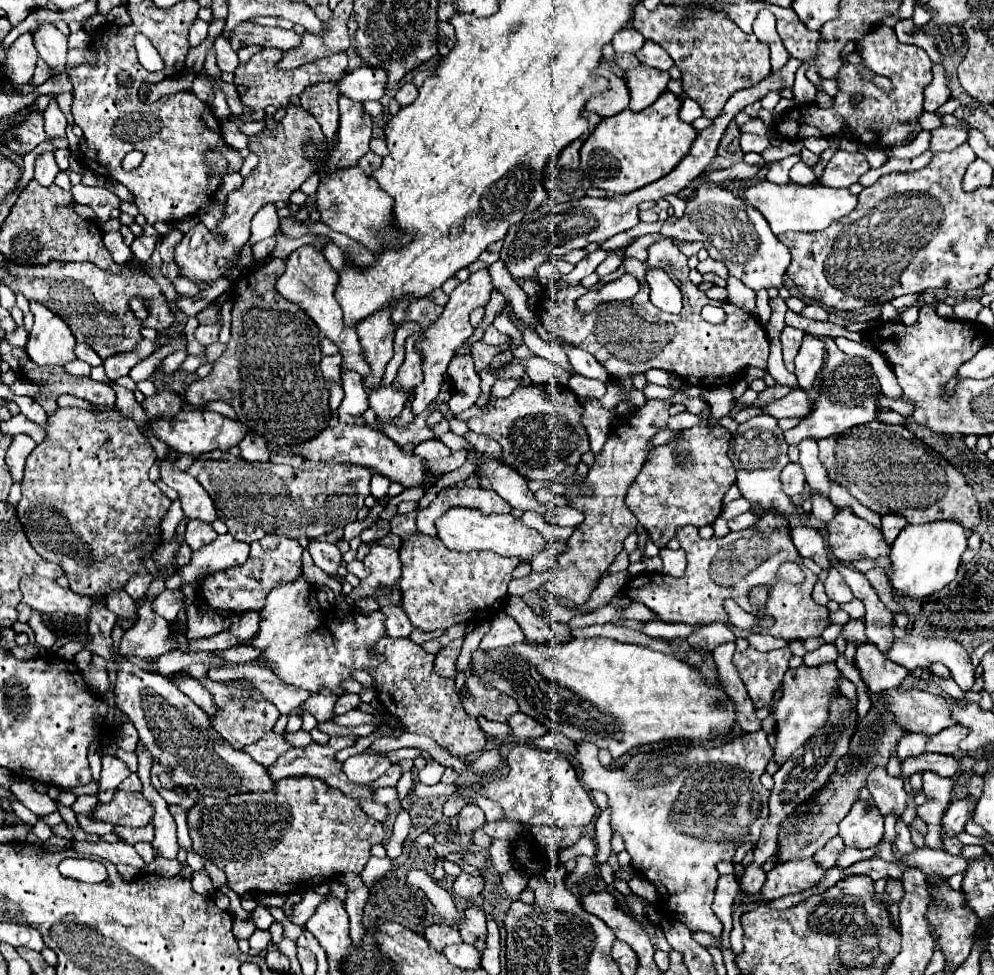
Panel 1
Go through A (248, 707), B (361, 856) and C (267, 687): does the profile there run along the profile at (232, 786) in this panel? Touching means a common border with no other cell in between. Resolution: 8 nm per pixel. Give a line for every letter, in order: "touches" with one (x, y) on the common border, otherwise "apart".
A: touches (220, 736)
B: touches (240, 793)
C: apart

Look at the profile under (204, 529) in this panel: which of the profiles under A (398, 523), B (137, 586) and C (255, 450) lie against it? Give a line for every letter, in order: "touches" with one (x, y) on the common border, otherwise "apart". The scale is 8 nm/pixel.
A: apart
B: apart
C: apart

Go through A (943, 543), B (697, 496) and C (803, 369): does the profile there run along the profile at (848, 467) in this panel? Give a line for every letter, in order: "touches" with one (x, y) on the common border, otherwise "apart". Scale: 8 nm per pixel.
A: touches (940, 520)
B: apart
C: apart

